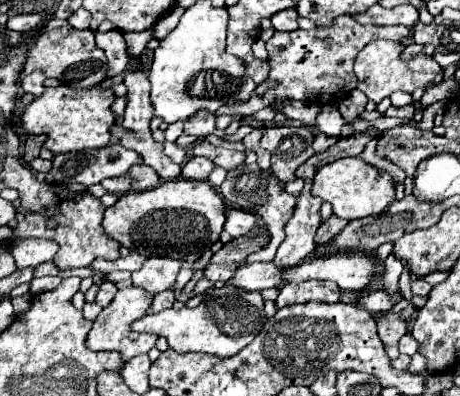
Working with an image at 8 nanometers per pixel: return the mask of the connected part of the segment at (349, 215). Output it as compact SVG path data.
M361 157L337 159L335 163L327 163L321 169L317 169L311 193L321 201L331 203L333 213L339 219L347 219L347 221L369 217L369 215L381 215L395 201L393 177L365 163Z

